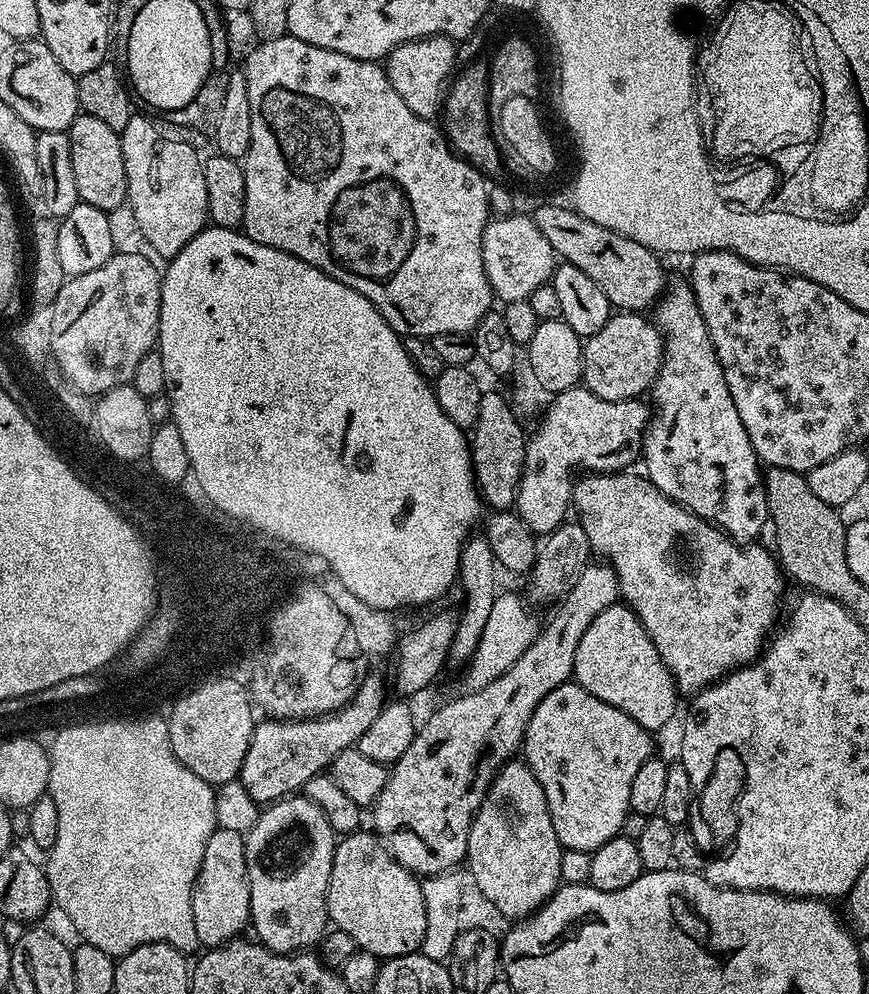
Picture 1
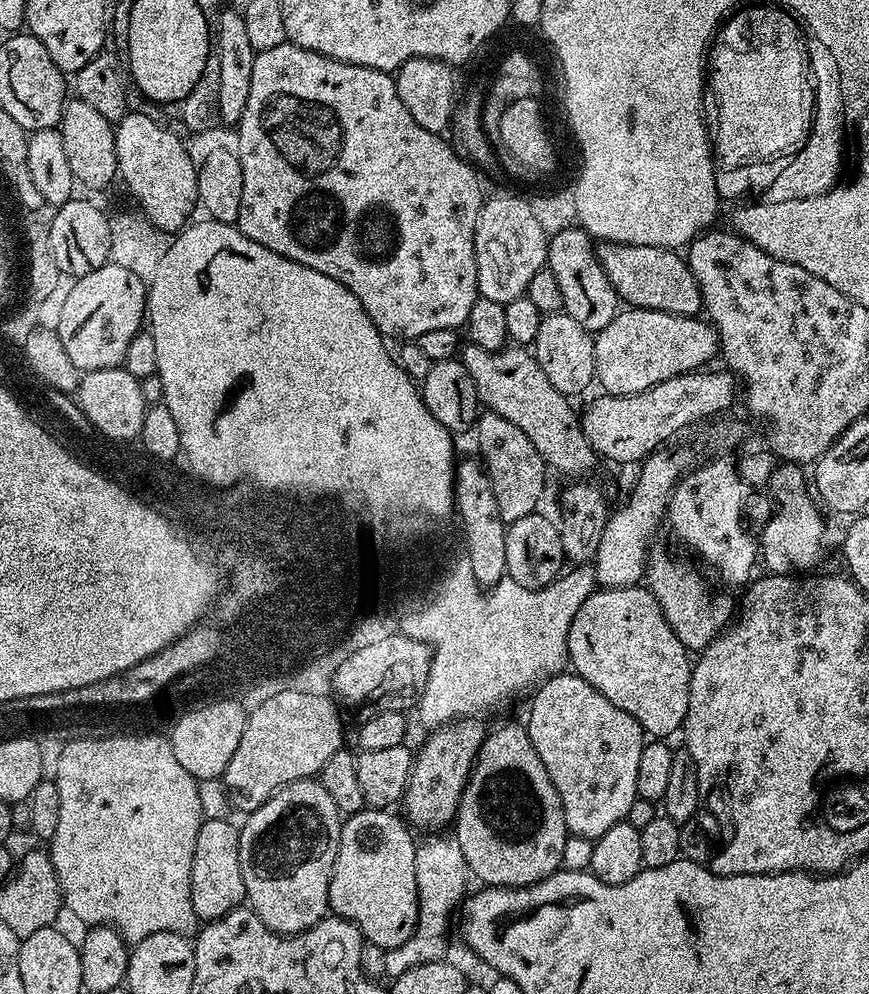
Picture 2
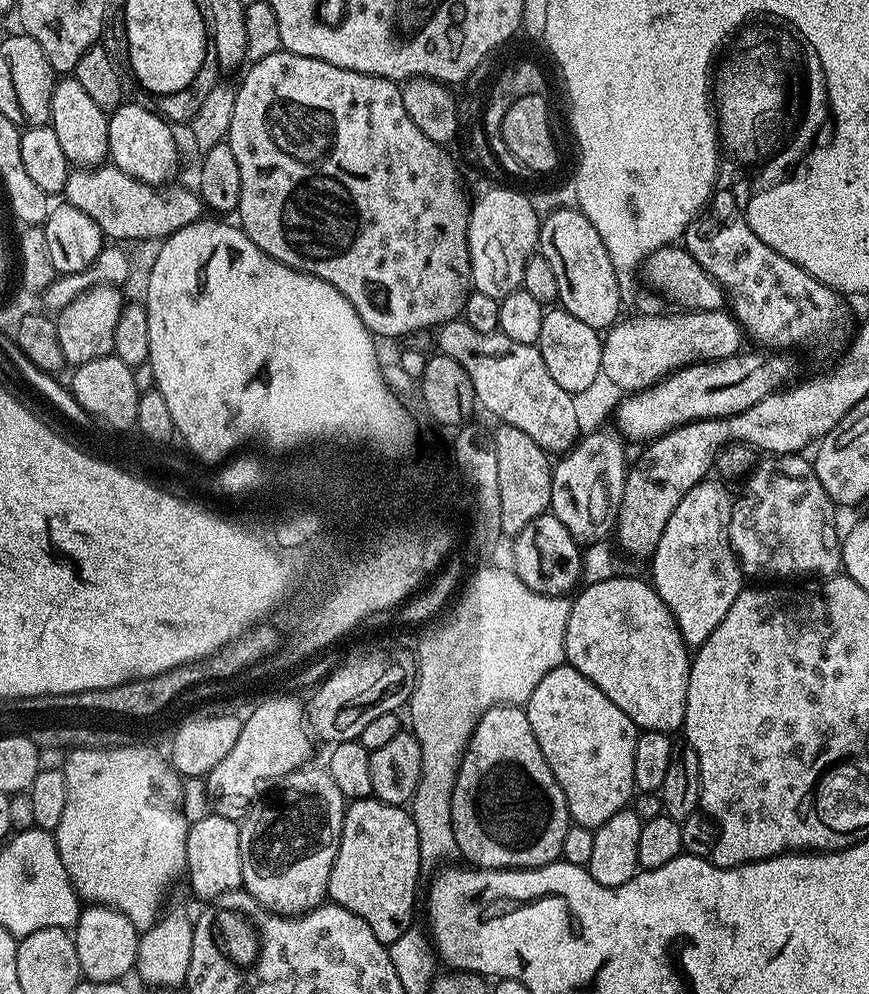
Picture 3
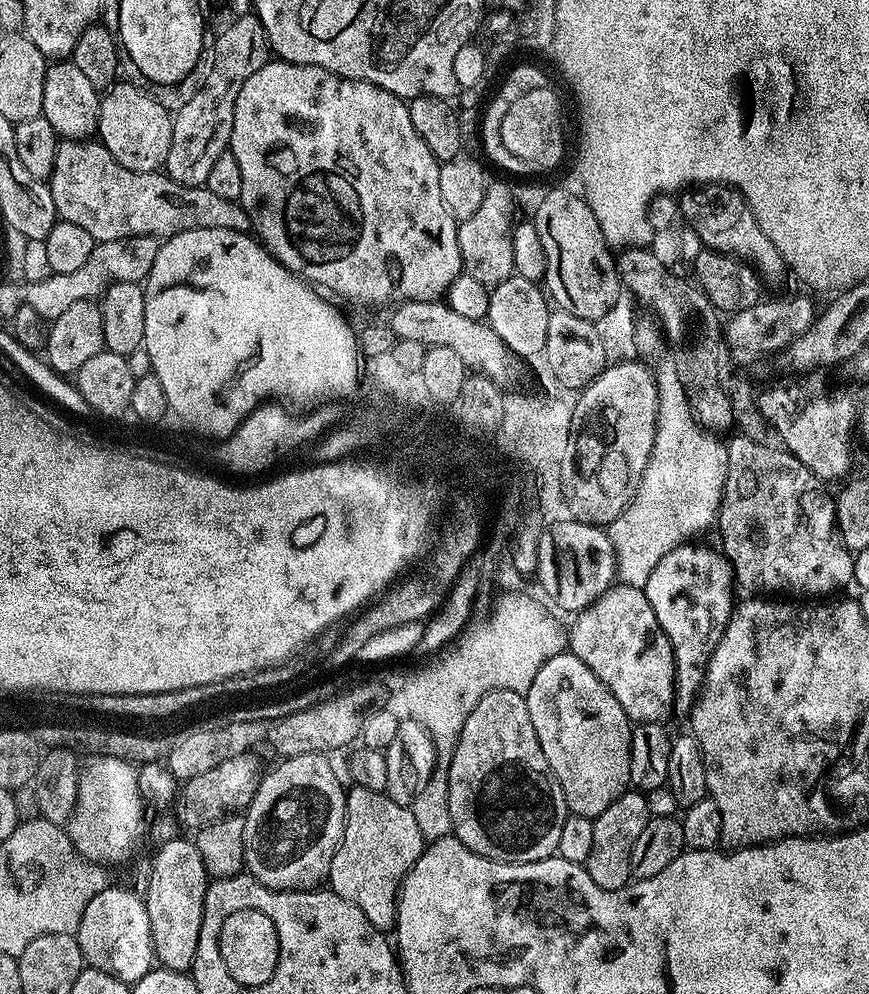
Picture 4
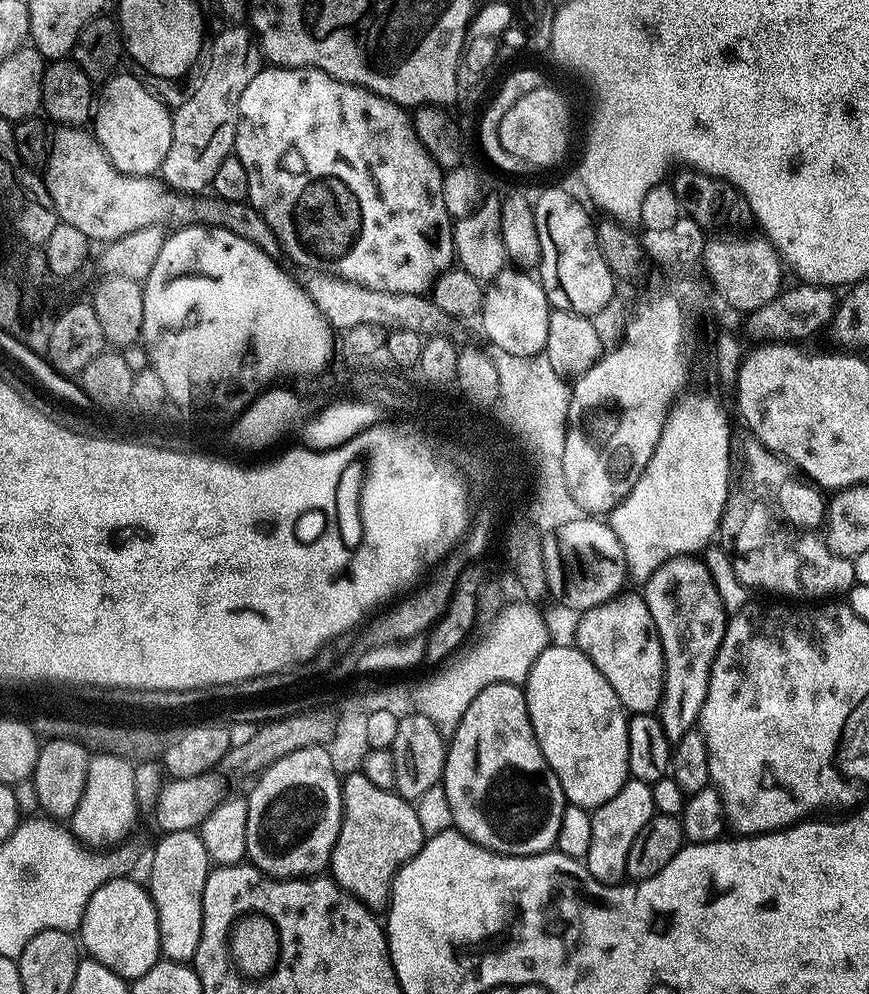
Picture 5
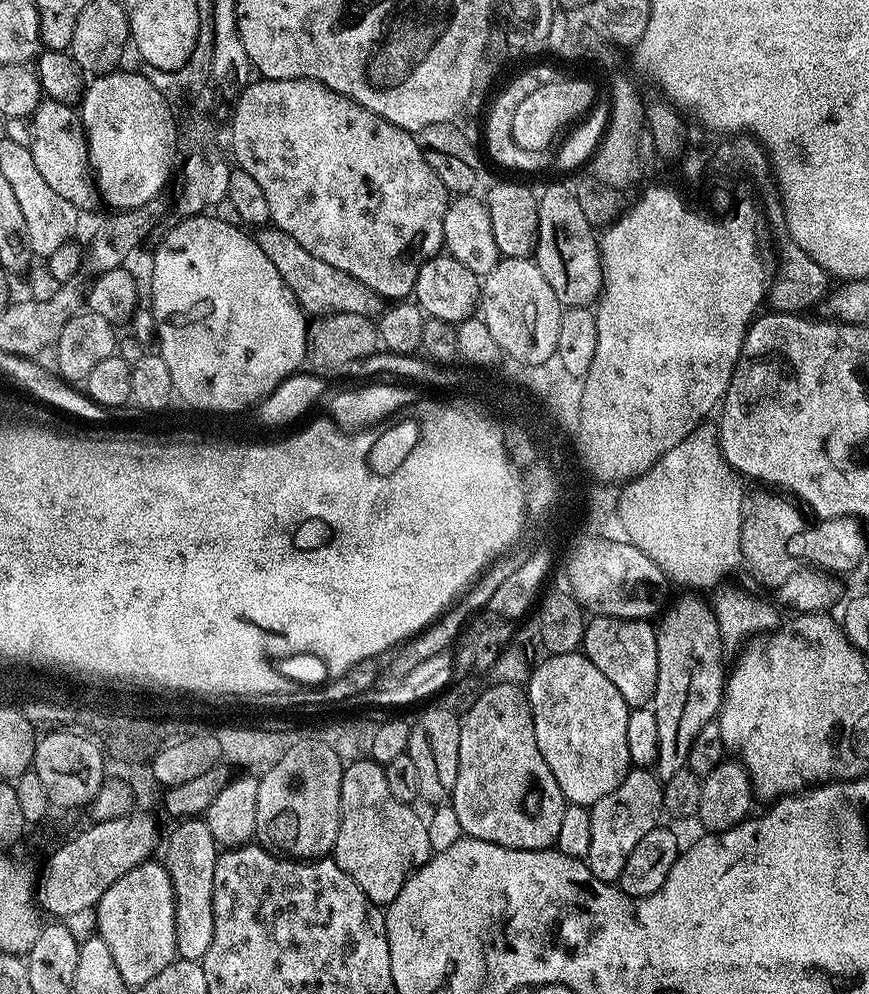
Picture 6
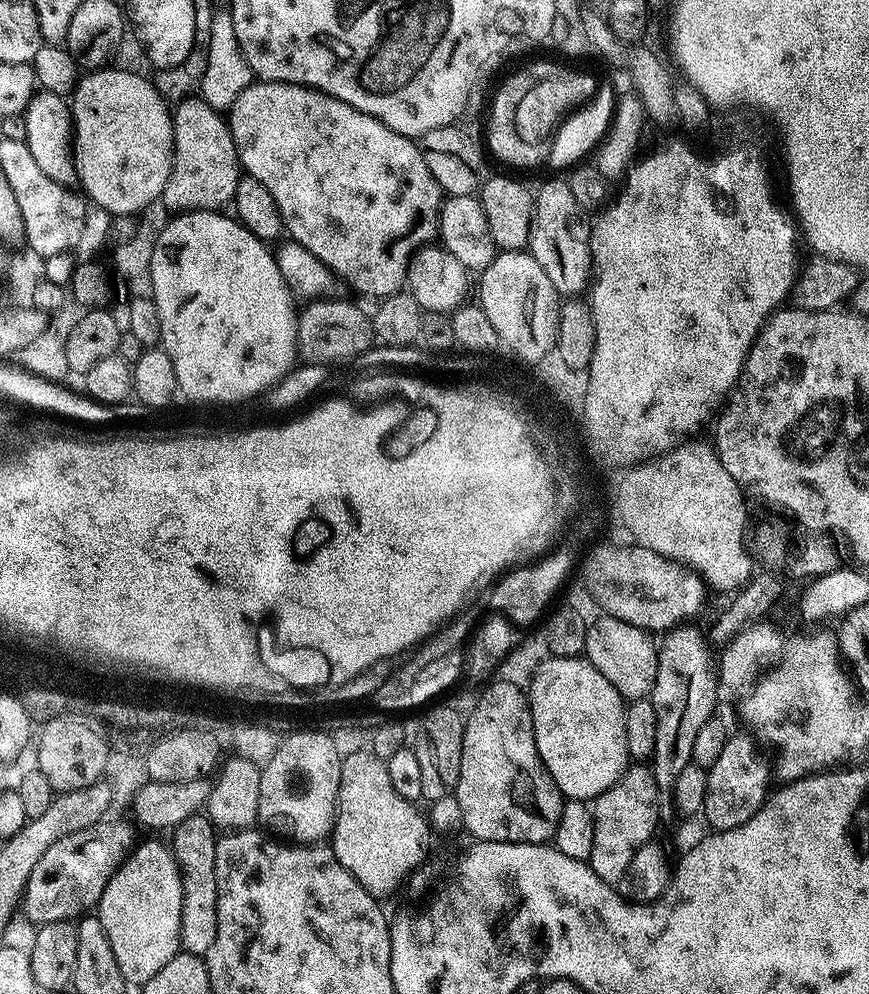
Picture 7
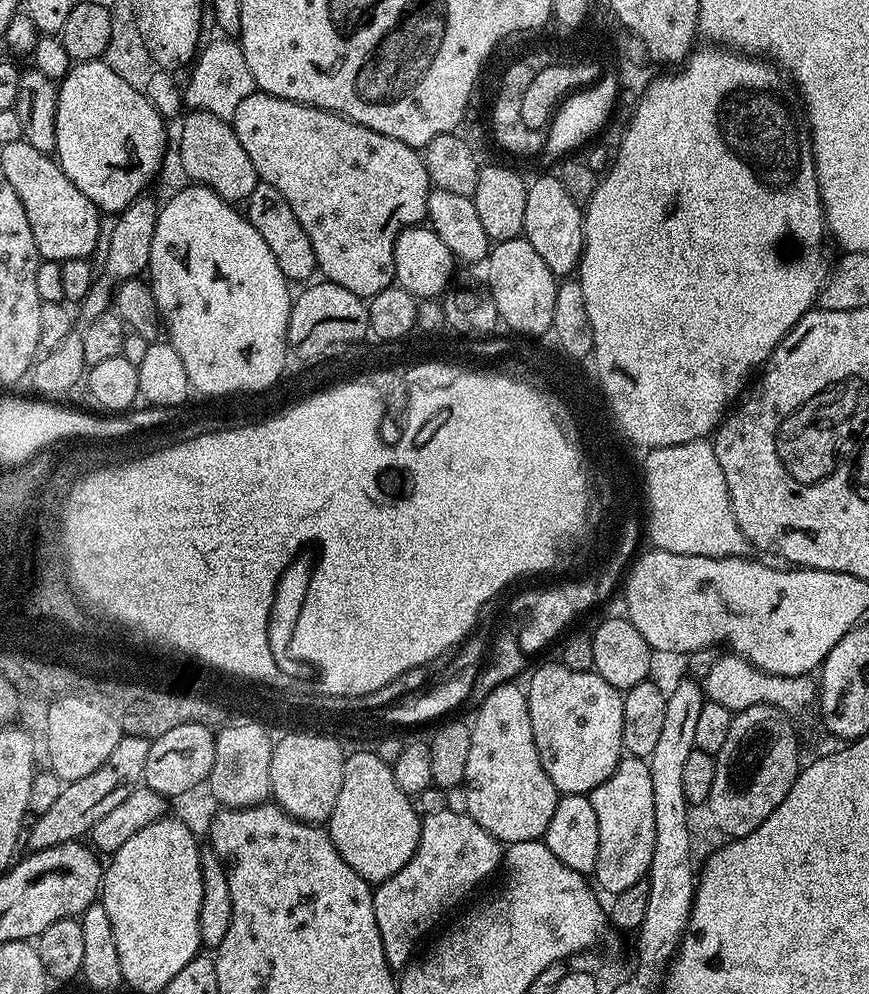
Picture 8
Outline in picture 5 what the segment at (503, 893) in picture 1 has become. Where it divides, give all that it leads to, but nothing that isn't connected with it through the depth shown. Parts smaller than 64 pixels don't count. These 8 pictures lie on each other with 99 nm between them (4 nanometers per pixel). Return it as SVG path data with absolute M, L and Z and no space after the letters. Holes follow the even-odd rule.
M495 684L494 686L486 686L486 690L482 690L482 694L478 694L478 698L474 698L474 702L470 702L466 714L462 714L462 722L458 722L458 726L451 729L446 747L448 753L444 759L442 787L450 802L450 814L453 815L452 822L457 832L461 832L478 846L489 848L491 852L500 852L503 856L537 856L555 849L558 826L562 826L562 814L566 807L564 791L554 774L554 770L548 765L542 754L542 746L538 746L538 738L534 734L534 726L530 722L530 714L528 713L528 697L521 685Z

